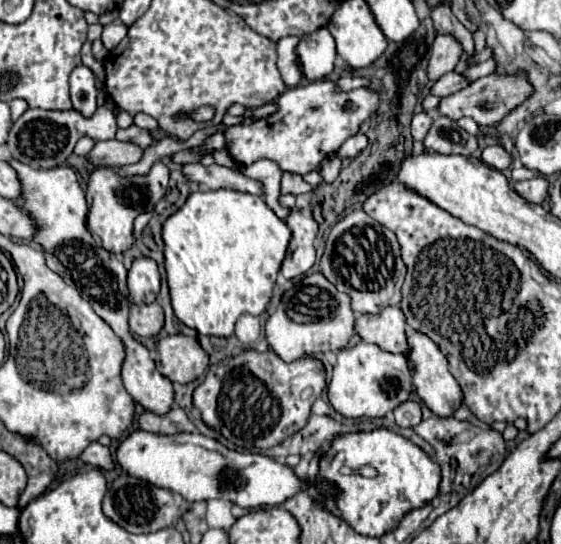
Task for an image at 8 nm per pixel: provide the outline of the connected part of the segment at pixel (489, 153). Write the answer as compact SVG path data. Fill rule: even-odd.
M493 145L493 147L483 149L483 161L487 165L503 171L503 169L507 169L511 165L511 155L501 145Z

